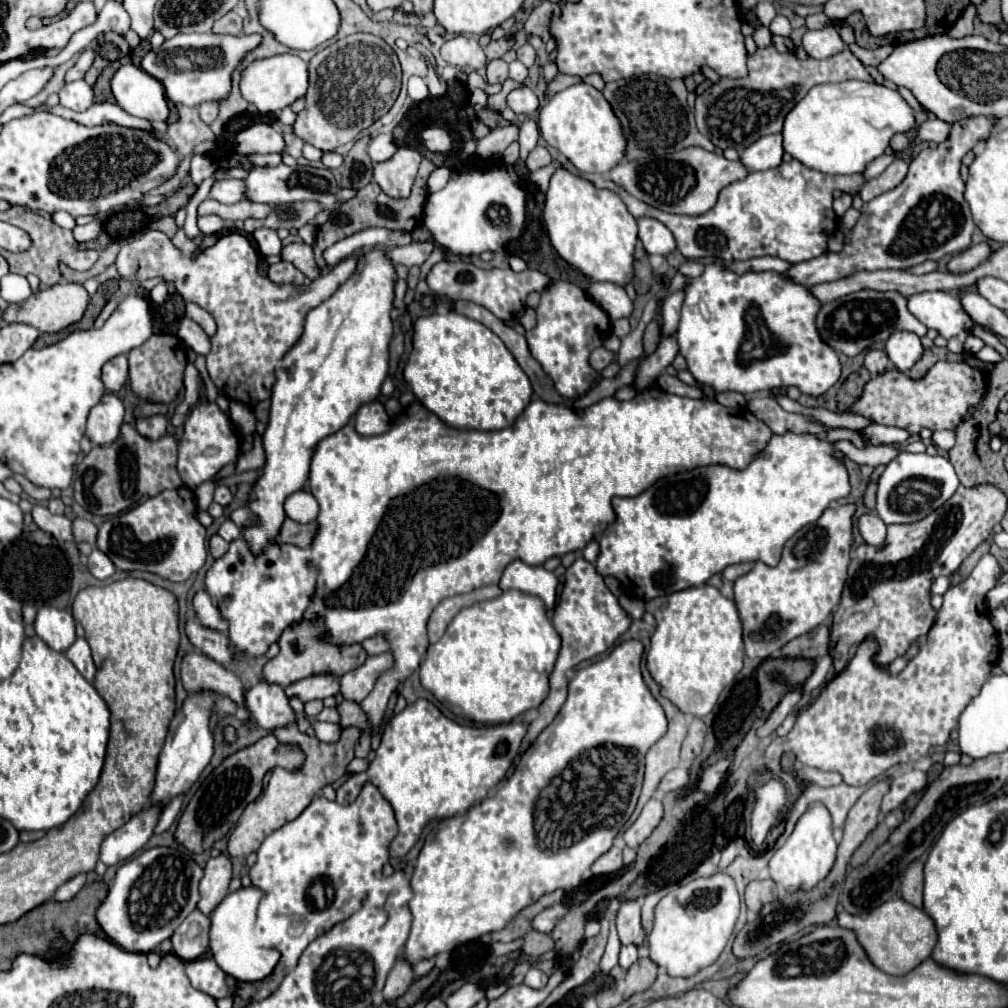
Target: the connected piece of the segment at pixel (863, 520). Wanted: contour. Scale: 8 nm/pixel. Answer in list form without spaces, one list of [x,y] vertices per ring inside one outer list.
[[[873,513],[861,515],[857,521],[857,529],[869,545],[883,545],[887,535],[887,525],[883,525],[883,521],[879,521],[879,517]]]

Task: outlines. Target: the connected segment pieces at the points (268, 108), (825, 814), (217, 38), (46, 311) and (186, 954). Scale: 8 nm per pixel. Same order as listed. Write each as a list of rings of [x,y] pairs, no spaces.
[[[291,53],[253,61],[251,65],[247,65],[241,71],[241,81],[239,81],[241,95],[251,105],[255,105],[261,114],[275,113],[275,111],[291,105],[295,99],[299,99],[307,93],[307,85],[309,85],[307,83],[307,63]]]
[[[813,803],[809,809],[797,819],[793,833],[785,841],[783,847],[775,851],[775,855],[769,861],[771,879],[779,885],[783,885],[787,891],[791,889],[813,889],[827,873],[831,871],[831,865],[835,863],[835,851],[837,843],[833,839],[833,825],[831,815],[823,803]]]
[[[189,33],[167,39],[157,51],[149,51],[141,59],[141,69],[155,77],[163,87],[169,101],[197,107],[203,101],[221,101],[229,95],[231,73],[243,55],[261,43],[261,35],[215,35],[215,33]]]
[[[63,281],[63,283],[57,283],[53,287],[47,287],[35,295],[31,295],[27,301],[9,305],[3,311],[3,321],[5,323],[27,323],[27,325],[33,325],[35,329],[39,329],[41,333],[57,333],[57,331],[69,327],[71,323],[77,323],[83,317],[87,305],[89,305],[89,295],[83,289],[83,285]]]
[[[199,909],[189,913],[171,937],[173,953],[183,961],[195,961],[201,955],[205,955],[209,947],[209,927],[209,917],[203,915]]]

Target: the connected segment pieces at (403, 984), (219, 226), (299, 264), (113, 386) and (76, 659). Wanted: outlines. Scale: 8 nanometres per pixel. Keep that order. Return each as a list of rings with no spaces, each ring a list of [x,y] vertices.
[[[399,955],[395,967],[387,975],[387,983],[383,989],[385,1001],[393,1003],[397,997],[401,997],[409,989],[411,983],[413,983],[413,965],[405,959],[405,955]]]
[[[207,215],[207,217],[199,217],[197,219],[197,225],[199,225],[201,233],[215,235],[215,233],[221,233],[227,223],[221,217],[217,217],[217,215]]]
[[[289,243],[281,249],[281,259],[293,263],[301,273],[305,273],[309,279],[319,277],[319,269],[313,259],[313,247],[307,243]]]
[[[117,355],[103,365],[103,383],[109,391],[119,391],[127,381],[127,357]]]
[[[81,637],[77,639],[67,651],[65,651],[65,657],[77,667],[77,671],[91,683],[93,677],[95,677],[95,665],[93,665],[93,659],[91,659],[91,649],[89,649],[89,643]]]

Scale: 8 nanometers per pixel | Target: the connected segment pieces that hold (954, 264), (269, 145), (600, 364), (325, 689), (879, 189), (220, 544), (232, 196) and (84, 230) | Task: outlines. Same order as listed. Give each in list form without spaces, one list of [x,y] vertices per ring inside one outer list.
[[[979,243],[979,245],[965,249],[963,253],[955,255],[947,267],[951,273],[965,273],[965,271],[971,271],[971,269],[979,267],[981,263],[985,263],[991,257],[991,253],[993,253],[993,249],[989,247],[989,243]]]
[[[257,123],[251,125],[249,129],[243,129],[235,137],[235,147],[237,153],[241,155],[251,155],[251,153],[281,153],[285,149],[285,141],[281,133],[277,133],[271,125],[267,123]]]
[[[599,347],[599,349],[593,349],[593,351],[591,351],[591,355],[589,355],[589,365],[591,365],[595,371],[603,371],[603,369],[605,369],[611,361],[615,361],[615,359],[617,359],[617,353],[611,353],[611,351]]]
[[[311,675],[301,681],[295,681],[285,687],[287,697],[299,697],[303,703],[313,701],[313,699],[325,699],[331,695],[339,693],[339,675]]]
[[[895,159],[879,177],[873,177],[871,181],[867,181],[867,185],[861,189],[859,197],[863,199],[863,203],[869,203],[873,197],[877,197],[879,193],[885,193],[889,189],[895,189],[907,175],[909,165],[903,159]]]
[[[213,535],[211,539],[209,539],[209,551],[211,551],[211,555],[217,559],[217,557],[221,557],[221,555],[225,555],[227,553],[227,547],[229,547],[229,543],[223,539],[223,537],[219,537],[219,535]]]
[[[225,179],[225,181],[217,181],[213,183],[211,191],[209,191],[211,199],[217,199],[219,203],[235,203],[245,199],[243,197],[243,181],[241,179]]]
[[[91,221],[89,225],[83,225],[83,227],[75,227],[73,229],[73,237],[77,243],[85,243],[85,241],[91,241],[91,239],[97,239],[97,235],[101,233],[101,224],[104,221]]]

